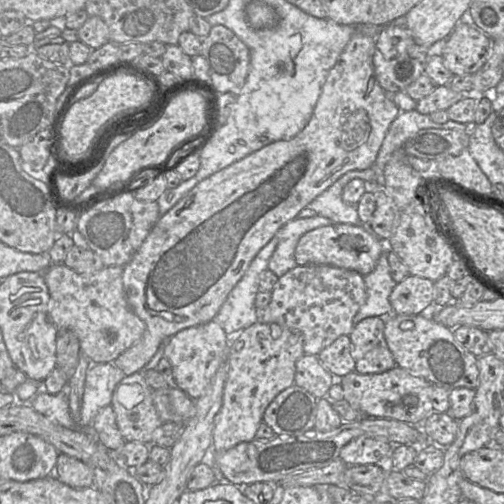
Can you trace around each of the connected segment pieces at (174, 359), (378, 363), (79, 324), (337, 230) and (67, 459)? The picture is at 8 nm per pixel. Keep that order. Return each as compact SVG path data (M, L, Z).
M213 320L185 328L171 336L163 344L163 352L172 366L174 385L193 400L197 400L205 392L223 360L227 358L230 339Z
M376 316L354 325L349 338L357 373L377 374L397 366L384 337L384 326L384 321Z
M63 263L52 264L42 272L50 294L49 317L58 329L73 331L79 341L81 354L86 355L92 364L113 362L121 353L126 351L143 336L146 325L128 303L124 286L121 266L104 267L93 274L79 274Z
M332 223L305 233L295 249L295 261L298 266L330 265L353 270L365 276L371 273L383 252L387 252L387 241L375 236L367 225Z
M63 453L59 454L52 475L74 488L94 485L93 468L89 464Z

